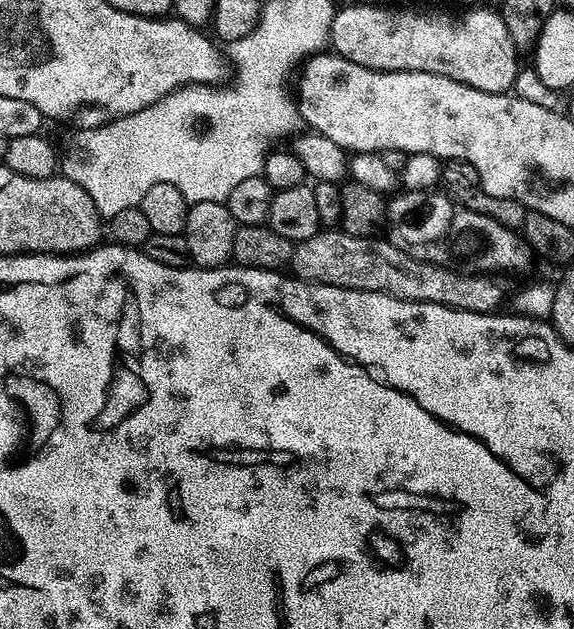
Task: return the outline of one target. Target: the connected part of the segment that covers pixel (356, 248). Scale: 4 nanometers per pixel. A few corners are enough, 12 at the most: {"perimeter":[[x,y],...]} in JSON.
{"perimeter":[[321,230],[289,268],[308,284],[494,313],[491,276],[390,239]]}

